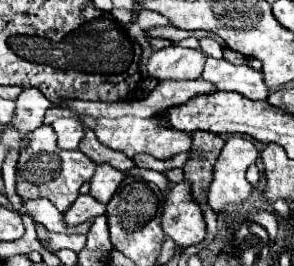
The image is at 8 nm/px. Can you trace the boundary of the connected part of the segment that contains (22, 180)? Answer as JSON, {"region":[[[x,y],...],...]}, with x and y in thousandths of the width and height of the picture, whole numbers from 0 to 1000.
{"region":[[[143,470],[88,508],[88,545],[68,560],[68,590],[54,613],[54,726],[75,756],[95,748],[163,748],[197,778],[204,801],[224,801],[245,756],[272,733],[279,688],[313,673],[327,620],[279,568],[218,568],[190,545],[190,500],[177,477]]]}

